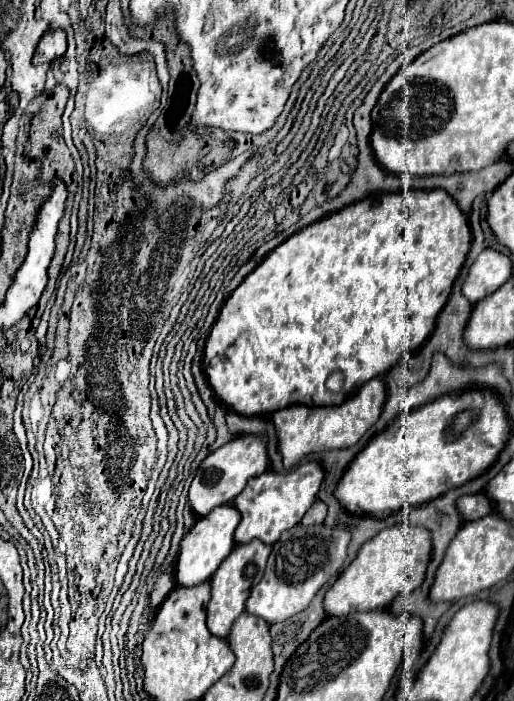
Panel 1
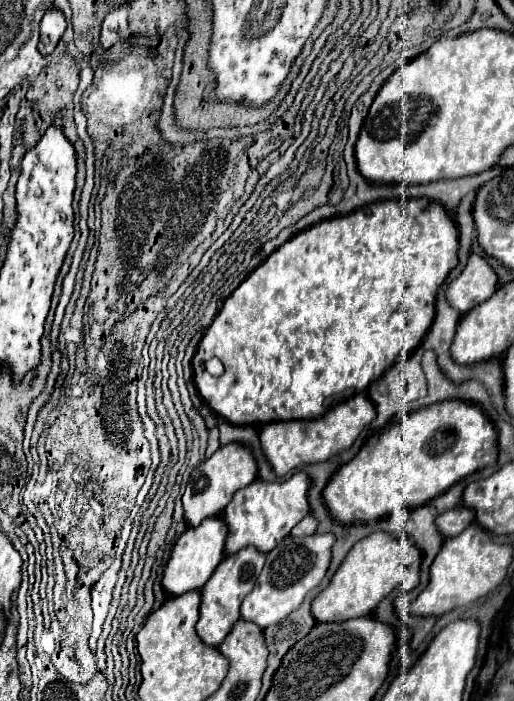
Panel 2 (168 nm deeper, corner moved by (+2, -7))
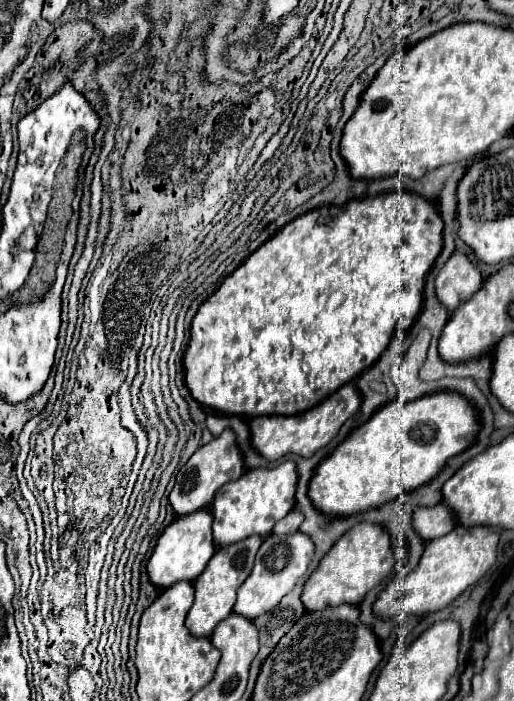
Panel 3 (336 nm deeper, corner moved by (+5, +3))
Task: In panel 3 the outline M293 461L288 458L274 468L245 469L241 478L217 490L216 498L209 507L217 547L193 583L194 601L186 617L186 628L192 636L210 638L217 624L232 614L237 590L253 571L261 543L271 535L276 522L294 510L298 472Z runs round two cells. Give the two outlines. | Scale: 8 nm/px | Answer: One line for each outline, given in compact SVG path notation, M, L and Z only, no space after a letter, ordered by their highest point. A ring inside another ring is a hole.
M294 460L274 468L245 469L237 481L229 482L217 490L216 498L209 507L213 516L212 531L216 546L233 545L249 537L266 538L281 518L294 510L296 504L297 469Z
M254 536L233 545L216 547L215 554L193 583L194 601L186 617L186 628L192 636L210 638L217 624L232 614L237 590L253 571L255 557L263 540Z

